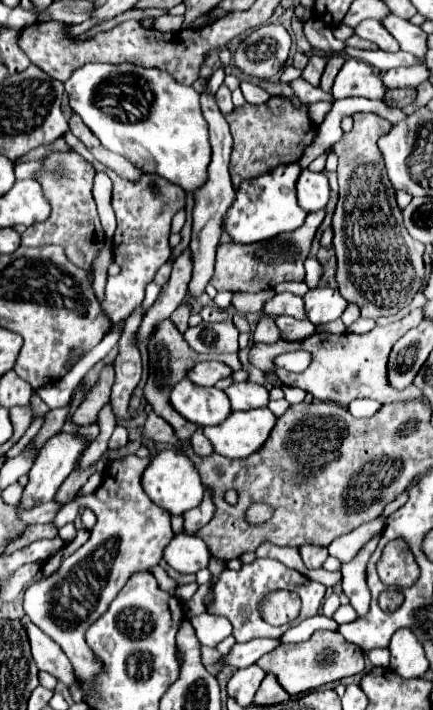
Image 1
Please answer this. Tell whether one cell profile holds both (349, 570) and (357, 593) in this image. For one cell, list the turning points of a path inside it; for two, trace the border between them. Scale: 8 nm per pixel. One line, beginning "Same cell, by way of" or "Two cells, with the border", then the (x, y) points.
Same cell, by way of (356, 582)

